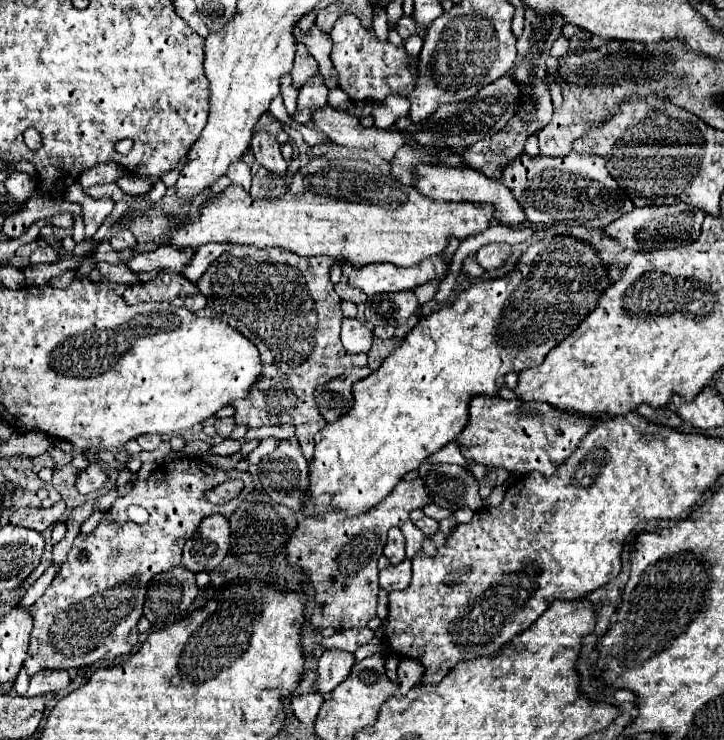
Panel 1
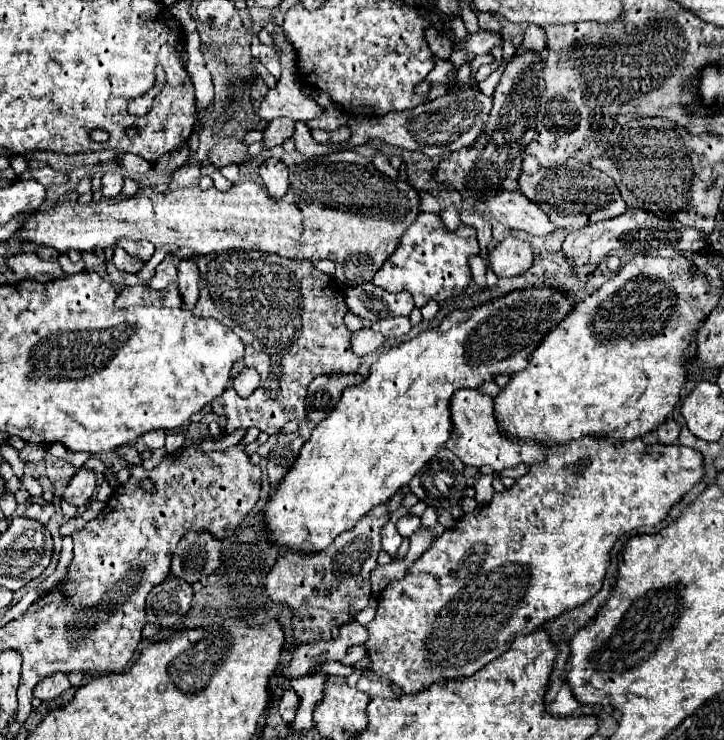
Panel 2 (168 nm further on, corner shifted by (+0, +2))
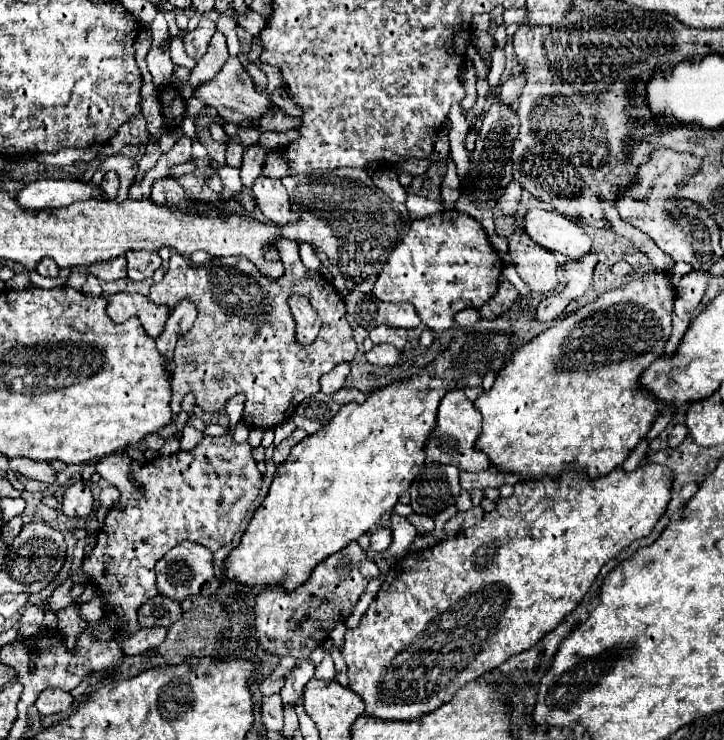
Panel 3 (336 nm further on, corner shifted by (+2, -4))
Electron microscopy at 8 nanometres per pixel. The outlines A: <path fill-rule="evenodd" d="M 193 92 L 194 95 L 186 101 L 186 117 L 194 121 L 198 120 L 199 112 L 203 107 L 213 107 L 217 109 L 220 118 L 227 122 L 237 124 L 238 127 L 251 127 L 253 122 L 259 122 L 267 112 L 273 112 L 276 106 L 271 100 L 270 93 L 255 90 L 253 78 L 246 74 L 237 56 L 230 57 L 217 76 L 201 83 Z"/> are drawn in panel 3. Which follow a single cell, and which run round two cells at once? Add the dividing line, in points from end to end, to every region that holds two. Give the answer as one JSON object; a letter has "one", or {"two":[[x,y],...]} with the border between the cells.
{"A":"one"}

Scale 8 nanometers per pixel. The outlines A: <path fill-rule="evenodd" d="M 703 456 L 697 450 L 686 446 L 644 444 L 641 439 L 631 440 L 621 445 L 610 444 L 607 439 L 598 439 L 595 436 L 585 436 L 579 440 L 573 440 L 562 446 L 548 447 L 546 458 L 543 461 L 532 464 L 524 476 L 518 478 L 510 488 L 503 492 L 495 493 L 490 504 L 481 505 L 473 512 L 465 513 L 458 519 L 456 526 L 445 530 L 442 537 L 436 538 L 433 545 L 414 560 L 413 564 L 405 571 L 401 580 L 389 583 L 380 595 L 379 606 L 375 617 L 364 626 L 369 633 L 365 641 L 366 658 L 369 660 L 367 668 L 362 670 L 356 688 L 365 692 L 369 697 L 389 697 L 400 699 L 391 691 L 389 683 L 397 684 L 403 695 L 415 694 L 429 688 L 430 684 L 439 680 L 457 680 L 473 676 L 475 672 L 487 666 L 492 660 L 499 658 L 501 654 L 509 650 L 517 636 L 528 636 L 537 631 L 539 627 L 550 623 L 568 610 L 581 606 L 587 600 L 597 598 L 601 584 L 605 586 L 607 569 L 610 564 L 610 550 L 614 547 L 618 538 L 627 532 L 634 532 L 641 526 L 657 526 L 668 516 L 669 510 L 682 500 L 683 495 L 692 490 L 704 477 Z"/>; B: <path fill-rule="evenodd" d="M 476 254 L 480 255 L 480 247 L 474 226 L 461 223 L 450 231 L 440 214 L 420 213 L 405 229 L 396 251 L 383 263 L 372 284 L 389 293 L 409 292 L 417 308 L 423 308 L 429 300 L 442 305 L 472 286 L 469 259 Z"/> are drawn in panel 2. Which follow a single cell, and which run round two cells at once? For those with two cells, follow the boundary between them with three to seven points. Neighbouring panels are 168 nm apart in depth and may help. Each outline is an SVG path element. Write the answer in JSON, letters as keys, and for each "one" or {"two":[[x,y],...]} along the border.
{"A":"one","B":"one"}

